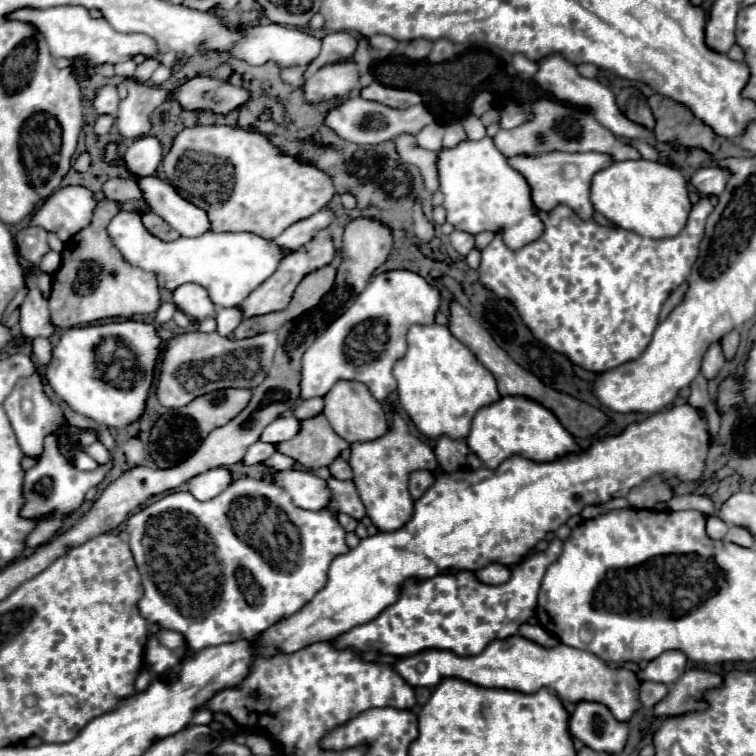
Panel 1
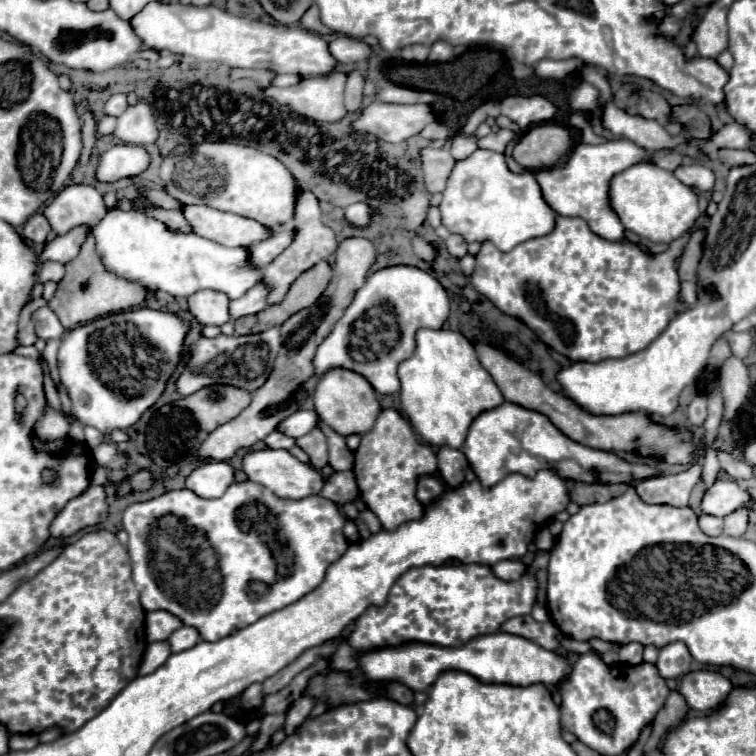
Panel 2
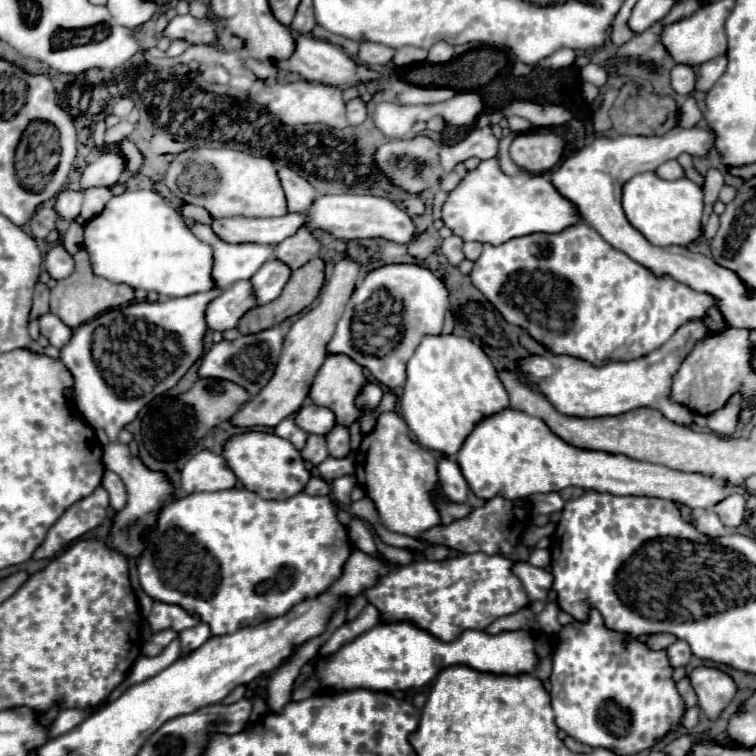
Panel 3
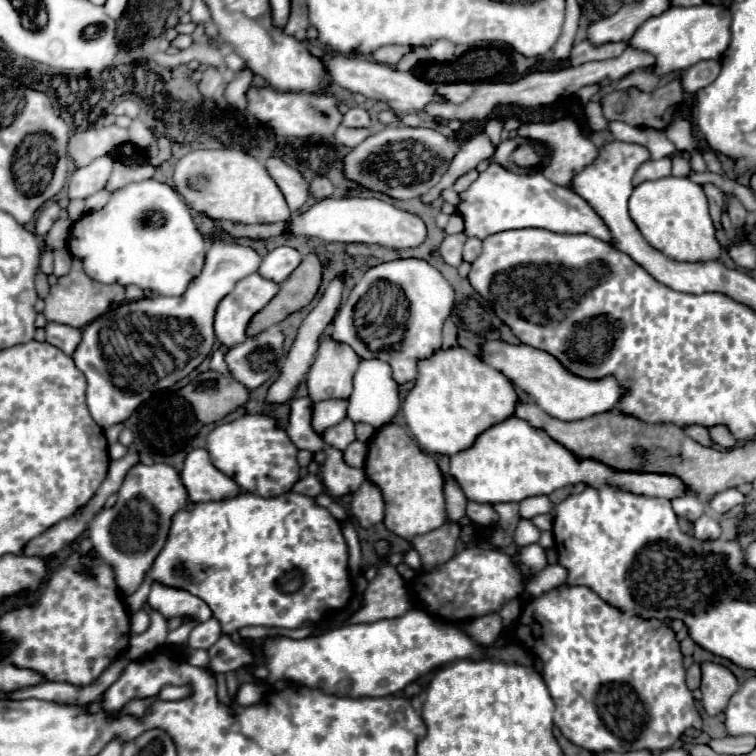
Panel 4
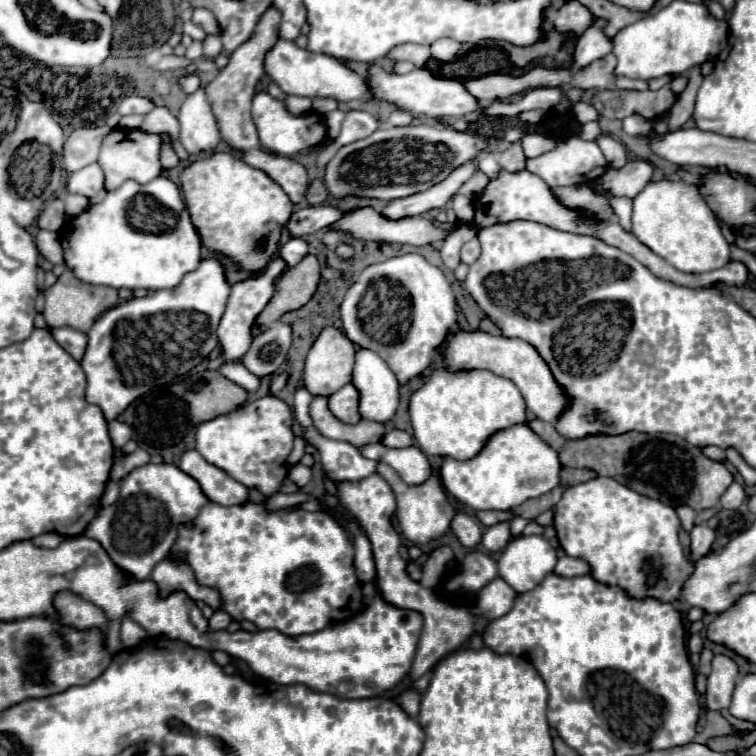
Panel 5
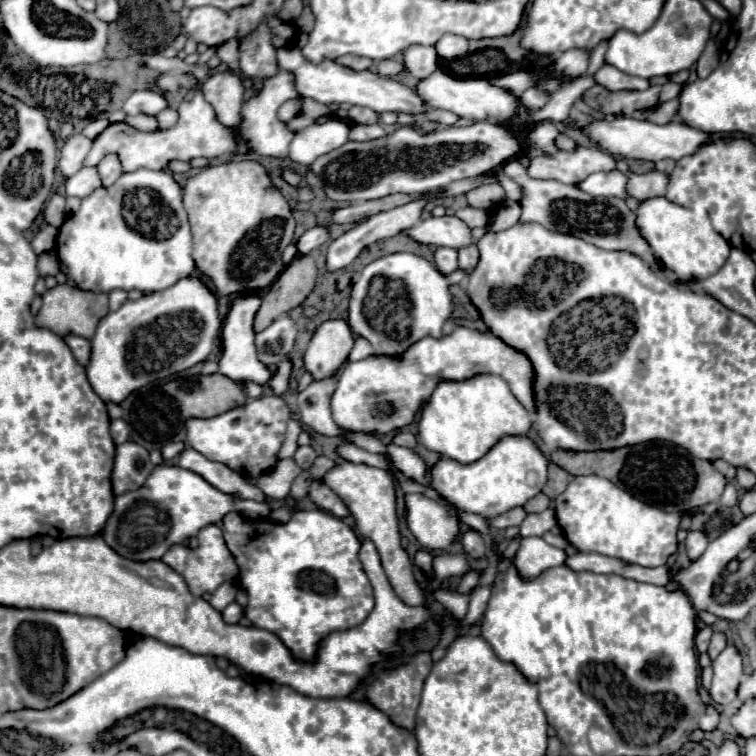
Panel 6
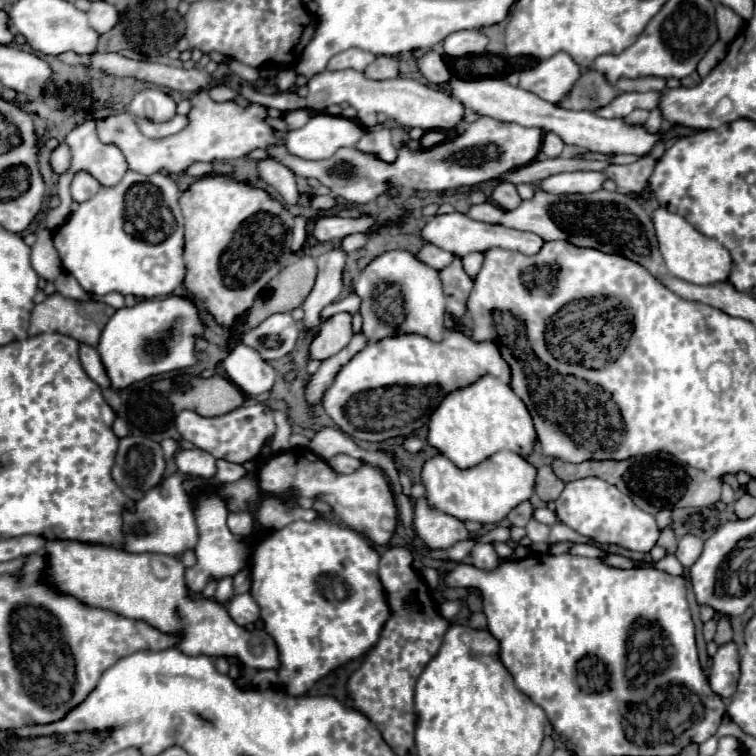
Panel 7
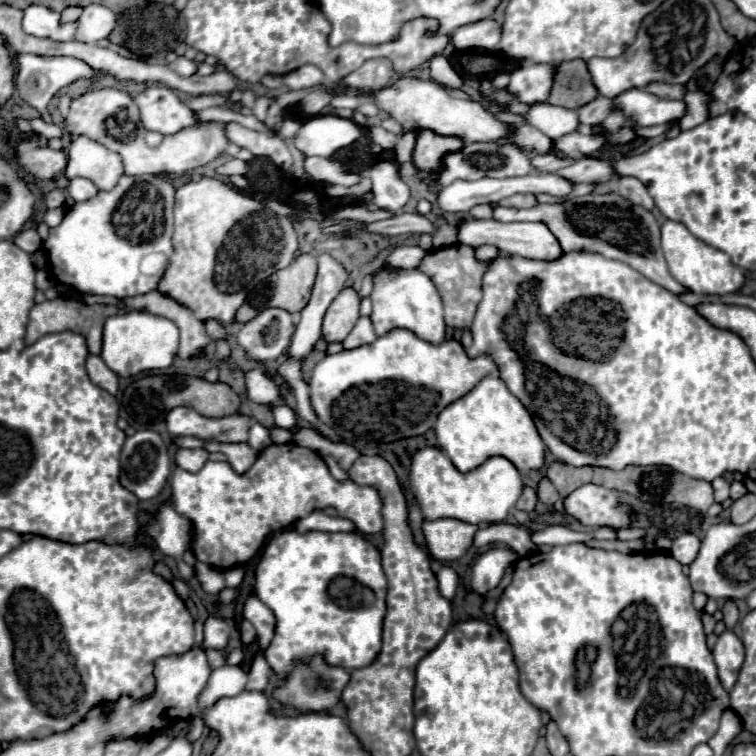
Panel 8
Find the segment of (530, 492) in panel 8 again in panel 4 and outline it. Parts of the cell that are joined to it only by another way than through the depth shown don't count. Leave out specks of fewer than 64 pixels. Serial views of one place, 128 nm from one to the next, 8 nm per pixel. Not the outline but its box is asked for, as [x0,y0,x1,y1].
[466,502,498,528]

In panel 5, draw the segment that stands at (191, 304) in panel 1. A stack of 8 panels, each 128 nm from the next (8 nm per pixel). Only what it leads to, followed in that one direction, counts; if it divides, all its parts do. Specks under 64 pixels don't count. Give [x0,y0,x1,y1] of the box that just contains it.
[216,256,286,362]

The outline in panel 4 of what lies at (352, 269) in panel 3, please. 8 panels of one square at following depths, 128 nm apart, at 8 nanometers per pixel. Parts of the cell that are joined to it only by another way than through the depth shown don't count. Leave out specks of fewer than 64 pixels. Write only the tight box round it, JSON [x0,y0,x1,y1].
[268,278,344,402]

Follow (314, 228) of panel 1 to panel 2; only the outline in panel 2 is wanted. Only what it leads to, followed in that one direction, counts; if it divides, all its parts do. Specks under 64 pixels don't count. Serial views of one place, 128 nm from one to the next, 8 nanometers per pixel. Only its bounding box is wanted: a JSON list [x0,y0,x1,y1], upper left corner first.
[248,226,294,270]

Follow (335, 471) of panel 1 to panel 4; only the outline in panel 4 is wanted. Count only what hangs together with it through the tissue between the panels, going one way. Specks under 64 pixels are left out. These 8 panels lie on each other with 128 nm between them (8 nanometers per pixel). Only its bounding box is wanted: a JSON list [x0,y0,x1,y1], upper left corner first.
[322,420,356,450]

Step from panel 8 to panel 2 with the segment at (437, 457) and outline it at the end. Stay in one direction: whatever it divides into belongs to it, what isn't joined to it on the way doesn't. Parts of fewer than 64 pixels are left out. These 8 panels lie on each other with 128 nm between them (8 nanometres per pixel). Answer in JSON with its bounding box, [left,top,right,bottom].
[462,402,748,516]

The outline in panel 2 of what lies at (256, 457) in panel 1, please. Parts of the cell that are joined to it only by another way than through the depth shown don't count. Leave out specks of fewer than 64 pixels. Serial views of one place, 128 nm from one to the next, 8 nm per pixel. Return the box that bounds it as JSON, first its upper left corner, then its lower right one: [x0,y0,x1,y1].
[264,430,296,450]

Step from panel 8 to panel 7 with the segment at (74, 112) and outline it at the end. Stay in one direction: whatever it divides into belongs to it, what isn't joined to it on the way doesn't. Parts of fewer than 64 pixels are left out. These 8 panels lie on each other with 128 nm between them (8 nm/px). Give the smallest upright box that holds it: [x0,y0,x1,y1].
[96,90,284,174]

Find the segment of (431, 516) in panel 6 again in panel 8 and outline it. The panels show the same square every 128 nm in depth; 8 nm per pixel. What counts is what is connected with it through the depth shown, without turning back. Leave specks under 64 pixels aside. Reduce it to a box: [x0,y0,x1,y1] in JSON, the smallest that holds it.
[422,518,478,562]

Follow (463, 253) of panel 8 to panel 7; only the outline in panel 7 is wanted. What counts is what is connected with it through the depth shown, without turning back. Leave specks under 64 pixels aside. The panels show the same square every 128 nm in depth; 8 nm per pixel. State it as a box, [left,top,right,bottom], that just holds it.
[438,256,474,320]

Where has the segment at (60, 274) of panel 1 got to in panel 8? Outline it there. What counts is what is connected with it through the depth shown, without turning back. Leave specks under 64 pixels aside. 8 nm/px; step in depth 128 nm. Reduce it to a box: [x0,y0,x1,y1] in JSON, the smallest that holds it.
[26,298,118,354]

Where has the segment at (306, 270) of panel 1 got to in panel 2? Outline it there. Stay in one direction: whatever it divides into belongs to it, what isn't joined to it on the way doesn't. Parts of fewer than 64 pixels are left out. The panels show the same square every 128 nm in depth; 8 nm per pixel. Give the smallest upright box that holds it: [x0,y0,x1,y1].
[262,186,338,304]

